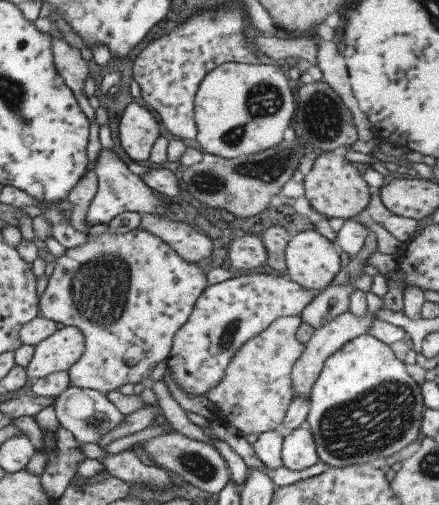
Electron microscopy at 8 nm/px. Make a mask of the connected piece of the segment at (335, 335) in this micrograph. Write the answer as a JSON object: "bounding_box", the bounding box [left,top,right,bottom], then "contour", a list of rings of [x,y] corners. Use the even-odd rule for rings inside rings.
{"bounding_box":[293,311,373,399],"contour":[[[351,311],[339,315],[335,320],[327,323],[323,328],[314,332],[314,337],[306,344],[306,351],[302,354],[302,358],[295,363],[293,372],[294,398],[306,397],[312,399],[312,392],[315,383],[320,379],[322,370],[325,368],[326,360],[338,350],[341,350],[347,342],[361,335],[367,335],[367,332],[373,328],[373,318],[356,317]]]}

